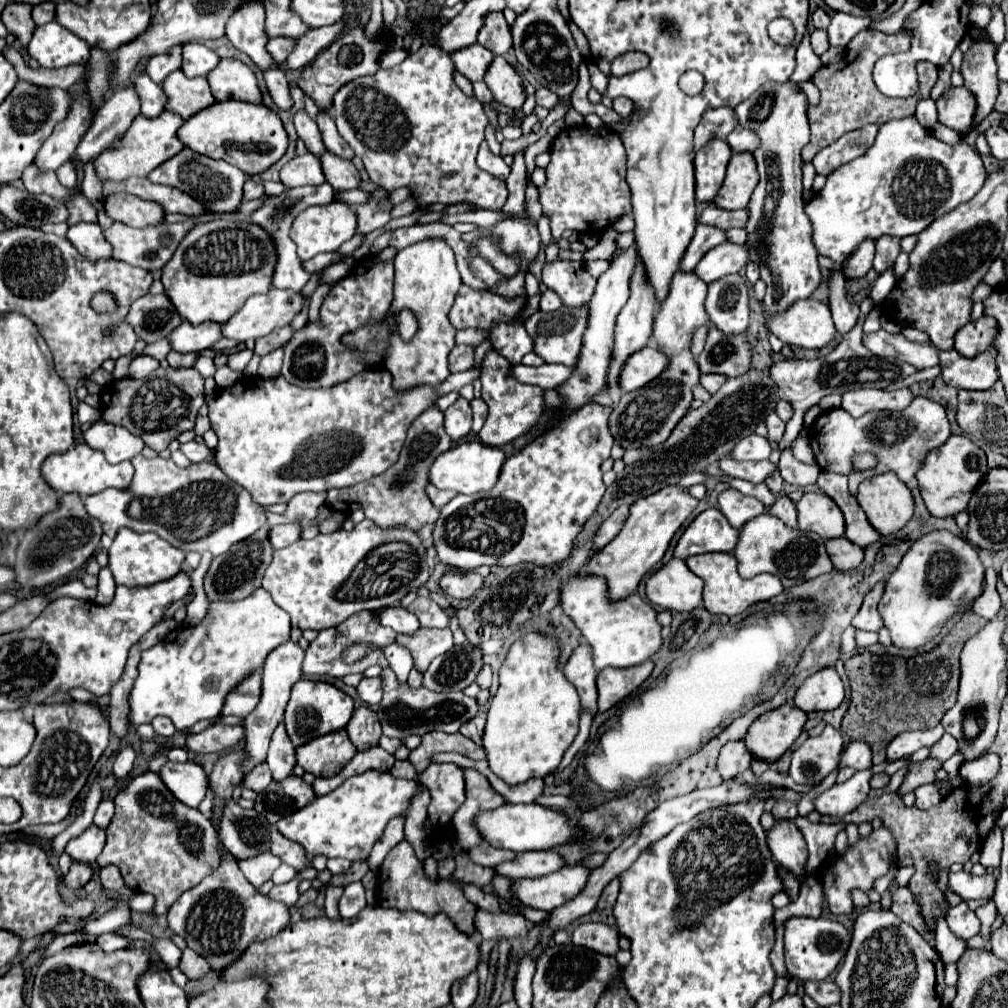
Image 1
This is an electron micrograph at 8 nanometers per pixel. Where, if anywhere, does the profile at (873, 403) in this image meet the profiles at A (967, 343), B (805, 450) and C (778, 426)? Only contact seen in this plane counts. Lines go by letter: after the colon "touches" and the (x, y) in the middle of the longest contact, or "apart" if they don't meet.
A: apart
B: apart
C: apart

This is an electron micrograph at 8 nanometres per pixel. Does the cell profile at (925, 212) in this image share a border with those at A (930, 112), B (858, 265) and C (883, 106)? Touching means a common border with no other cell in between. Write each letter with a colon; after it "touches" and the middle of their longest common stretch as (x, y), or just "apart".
A: touches (920, 123)
B: touches (856, 246)
C: touches (897, 118)

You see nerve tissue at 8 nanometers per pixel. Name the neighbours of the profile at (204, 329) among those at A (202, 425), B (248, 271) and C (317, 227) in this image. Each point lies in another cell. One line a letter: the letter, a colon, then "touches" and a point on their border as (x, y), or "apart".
A: apart
B: touches (202, 322)
C: apart

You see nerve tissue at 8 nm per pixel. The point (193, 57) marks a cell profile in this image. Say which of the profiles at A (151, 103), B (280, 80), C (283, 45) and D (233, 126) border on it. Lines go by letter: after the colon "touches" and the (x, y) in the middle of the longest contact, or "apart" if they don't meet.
A: apart
B: apart
C: apart
D: apart

